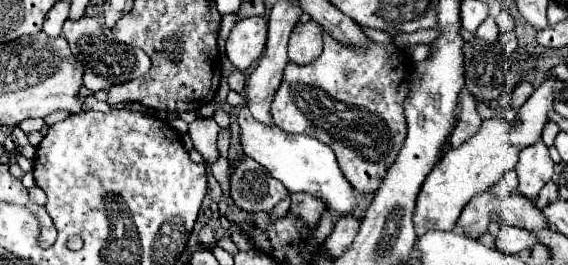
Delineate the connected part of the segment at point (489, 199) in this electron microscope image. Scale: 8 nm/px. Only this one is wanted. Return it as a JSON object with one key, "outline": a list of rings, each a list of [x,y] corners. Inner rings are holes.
{"outline":[[[486,190],[486,192],[482,192],[482,194],[478,194],[476,198],[472,198],[472,200],[464,206],[464,210],[462,210],[456,226],[458,226],[468,238],[480,238],[480,236],[488,230],[488,224],[490,224],[490,220],[492,220],[492,214],[494,214],[494,210],[498,210],[498,208],[500,208],[500,198],[494,198],[494,196],[488,194],[488,190]]]}

